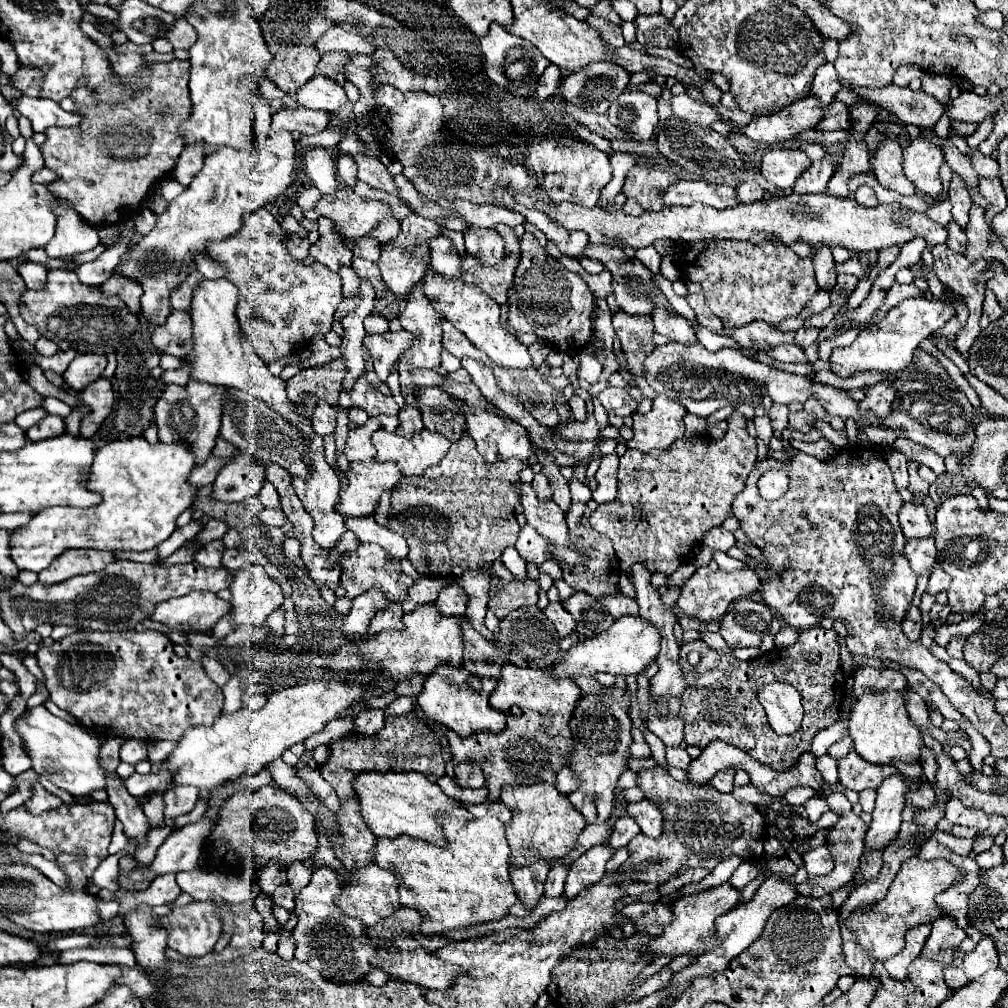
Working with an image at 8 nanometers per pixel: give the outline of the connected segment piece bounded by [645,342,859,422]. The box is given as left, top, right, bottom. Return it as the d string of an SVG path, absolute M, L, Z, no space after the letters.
M669 342L661 348L655 348L647 356L645 368L647 368L645 372L647 382L657 394L665 394L673 400L679 400L689 412L699 414L703 418L707 418L721 406L733 406L733 408L737 408L739 404L753 406L763 396L771 396L775 404L789 404L793 400L805 402L807 398L815 396L831 416L839 416L843 420L853 418L855 422L859 418L857 404L843 390L825 384L815 384L807 376L783 372L777 368L769 370L769 366L765 366L763 362L751 360L733 348L721 348L719 352L709 352L699 342L695 342L693 346Z

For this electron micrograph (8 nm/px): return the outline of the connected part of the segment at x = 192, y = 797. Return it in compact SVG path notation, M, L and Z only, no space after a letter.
M173 786L163 794L165 798L165 816L167 818L177 818L181 814L187 814L193 810L197 798L199 798L199 788L195 786Z

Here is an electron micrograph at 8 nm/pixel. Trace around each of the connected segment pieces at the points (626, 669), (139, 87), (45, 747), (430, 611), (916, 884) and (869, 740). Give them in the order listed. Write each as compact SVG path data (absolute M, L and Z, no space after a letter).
M621 616L613 622L611 628L601 632L599 636L575 644L563 660L553 664L553 674L557 678L573 678L573 676L589 676L593 672L609 672L615 676L641 674L659 654L659 630L651 626L641 616Z
M173 60L167 64L149 64L151 74L143 74L141 82L121 78L121 84L131 88L135 94L131 100L109 106L97 102L89 92L89 88L75 88L71 98L85 108L83 124L75 128L47 128L45 130L45 144L41 146L41 154L45 166L57 174L57 180L47 184L49 192L55 194L59 200L71 204L75 212L93 226L113 224L123 220L121 214L135 214L143 200L147 198L151 184L167 176L173 170L181 150L185 148L183 136L179 136L179 124L191 116L191 98L189 98L189 62L187 60Z
M37 706L25 720L15 720L15 728L29 752L31 768L47 776L55 786L73 796L87 796L107 788L107 770L99 766L99 738L79 724L67 724L45 706Z
M419 604L413 612L403 616L405 630L385 630L361 644L345 644L335 650L329 664L335 672L359 672L361 668L377 668L393 680L407 680L413 674L431 674L439 664L463 666L463 632L459 624L463 616L439 616L435 604Z
M915 856L907 858L901 864L901 870L897 872L887 896L877 904L871 904L869 908L859 908L855 914L851 914L851 918L847 918L847 926L853 928L859 944L867 948L871 960L885 962L903 950L907 930L915 928L917 924L931 924L943 916L941 908L935 902L935 896L963 878L965 872L947 860L927 862Z
M867 688L863 696L857 698L851 718L849 718L849 734L853 738L853 748L871 764L891 764L895 758L903 762L919 762L923 750L921 732L909 720L905 698L901 692L885 690L877 692L875 688Z

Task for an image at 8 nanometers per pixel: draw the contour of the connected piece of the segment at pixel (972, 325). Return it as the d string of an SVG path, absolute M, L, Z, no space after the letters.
M937 244L935 248L931 248L931 254L935 258L935 274L939 276L939 280L951 288L953 292L961 294L967 302L967 308L969 308L969 320L967 320L967 326L959 332L957 336L957 350L967 356L967 350L971 348L973 340L979 336L981 328L979 328L979 318L981 318L981 304L983 304L983 298L985 298L985 286L979 284L979 276L983 276L983 268L987 268L987 262L985 260L967 260L965 254L959 254L959 252L951 252L951 248L947 248L945 244Z

